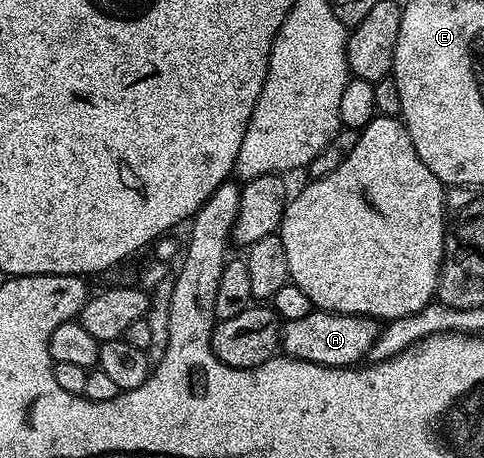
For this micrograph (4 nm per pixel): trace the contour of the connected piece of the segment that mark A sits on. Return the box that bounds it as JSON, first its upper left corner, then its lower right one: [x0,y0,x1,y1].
[281,309,380,367]

